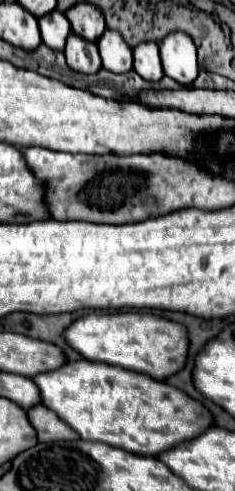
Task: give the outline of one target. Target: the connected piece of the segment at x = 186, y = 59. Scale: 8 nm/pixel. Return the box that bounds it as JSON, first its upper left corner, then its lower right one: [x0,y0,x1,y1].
[160,31,198,85]

